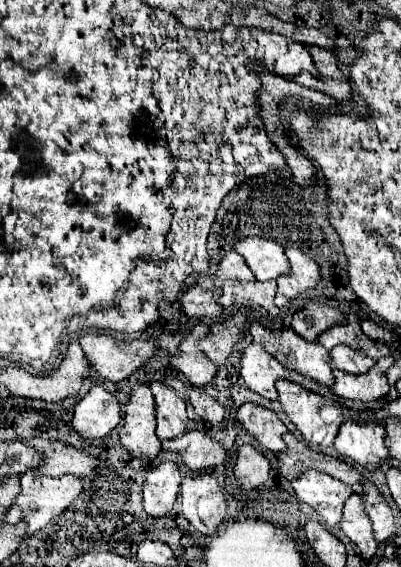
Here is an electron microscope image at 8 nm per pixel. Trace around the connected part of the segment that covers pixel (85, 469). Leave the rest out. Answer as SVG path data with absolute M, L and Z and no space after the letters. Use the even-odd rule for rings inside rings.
M32 438L28 440L28 444L32 444L32 448L44 454L44 462L38 466L38 472L44 476L52 478L60 478L64 474L88 476L98 466L98 460L90 458L90 454L84 452L82 448L74 448L58 440Z

